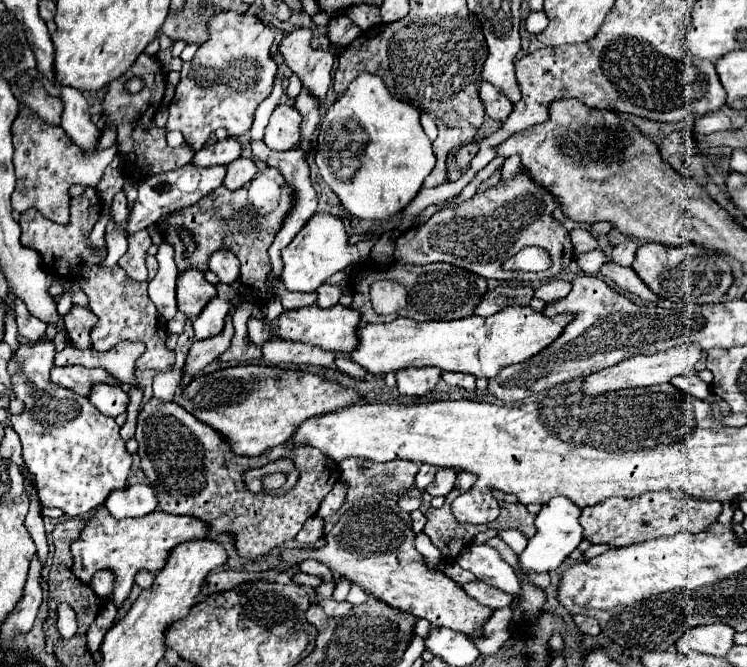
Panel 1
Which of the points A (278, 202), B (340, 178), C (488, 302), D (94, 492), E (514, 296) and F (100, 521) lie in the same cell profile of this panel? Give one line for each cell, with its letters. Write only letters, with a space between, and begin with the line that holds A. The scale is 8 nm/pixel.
A
B
C E
D
F

